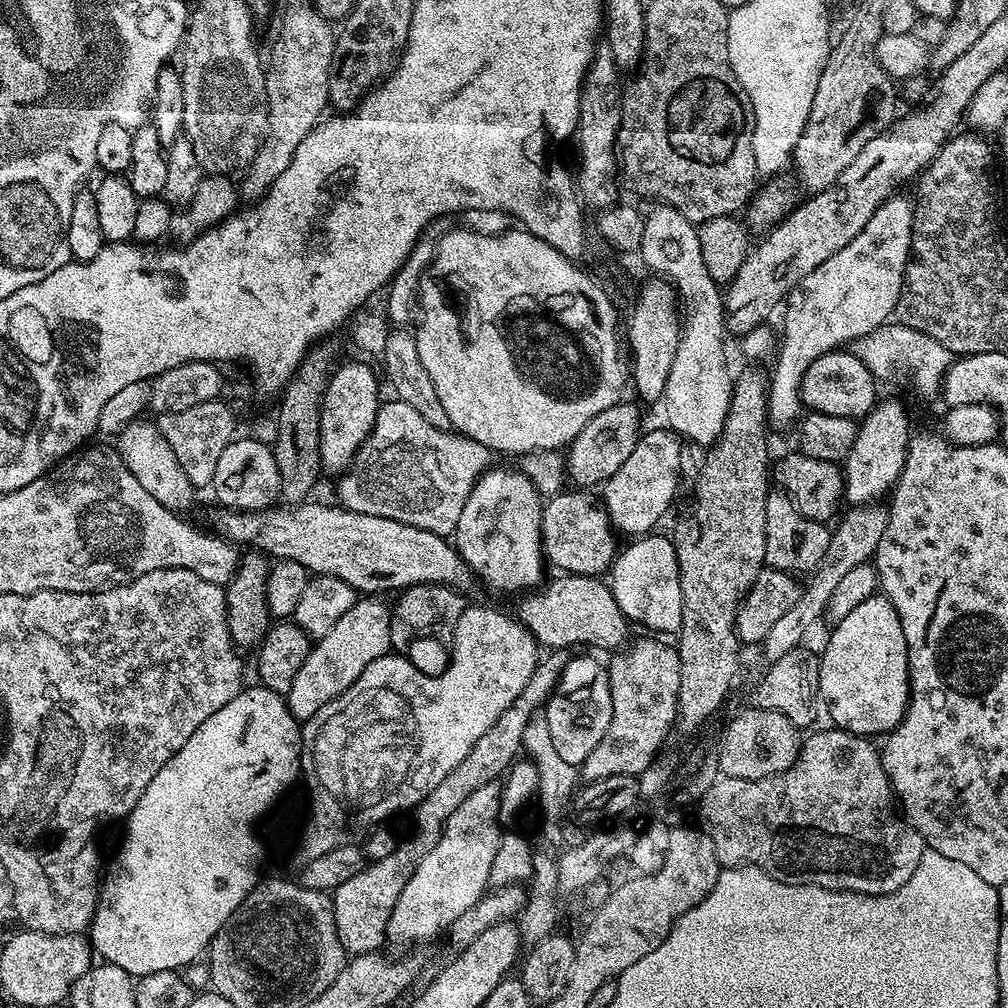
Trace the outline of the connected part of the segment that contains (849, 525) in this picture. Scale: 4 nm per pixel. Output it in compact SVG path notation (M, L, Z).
M871 504L856 506L850 511L832 532L831 542L828 544L827 554L817 565L818 574L812 578L812 584L803 587L798 602L774 622L774 626L765 633L762 642L767 661L774 661L788 653L790 650L799 647L803 642L806 632L819 620L820 616L828 609L828 604L838 588L842 578L853 568L860 564L867 563L876 553L878 542L885 533L888 525L887 507Z

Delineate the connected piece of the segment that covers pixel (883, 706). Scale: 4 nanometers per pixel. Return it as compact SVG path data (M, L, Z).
M875 594L850 611L846 618L835 623L832 637L820 656L820 695L828 703L831 723L845 731L865 738L876 738L897 728L908 712L910 681L908 678L908 654L902 643L900 621L896 607L883 594Z

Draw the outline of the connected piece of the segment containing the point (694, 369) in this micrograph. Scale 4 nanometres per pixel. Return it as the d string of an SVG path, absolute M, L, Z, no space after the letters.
M690 304L690 308L691 316L686 320L686 329L667 376L666 422L677 435L710 446L724 433L732 404L734 374L728 368L724 352L726 308L712 308L712 304L708 304L708 308L704 308L704 304Z

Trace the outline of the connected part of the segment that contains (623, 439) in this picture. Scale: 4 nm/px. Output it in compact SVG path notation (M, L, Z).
M621 402L610 406L601 416L590 418L590 422L576 436L570 445L569 453L566 456L566 468L570 480L576 486L597 486L603 485L613 476L630 458L634 446L640 440L642 427L640 428L640 412L632 404Z

